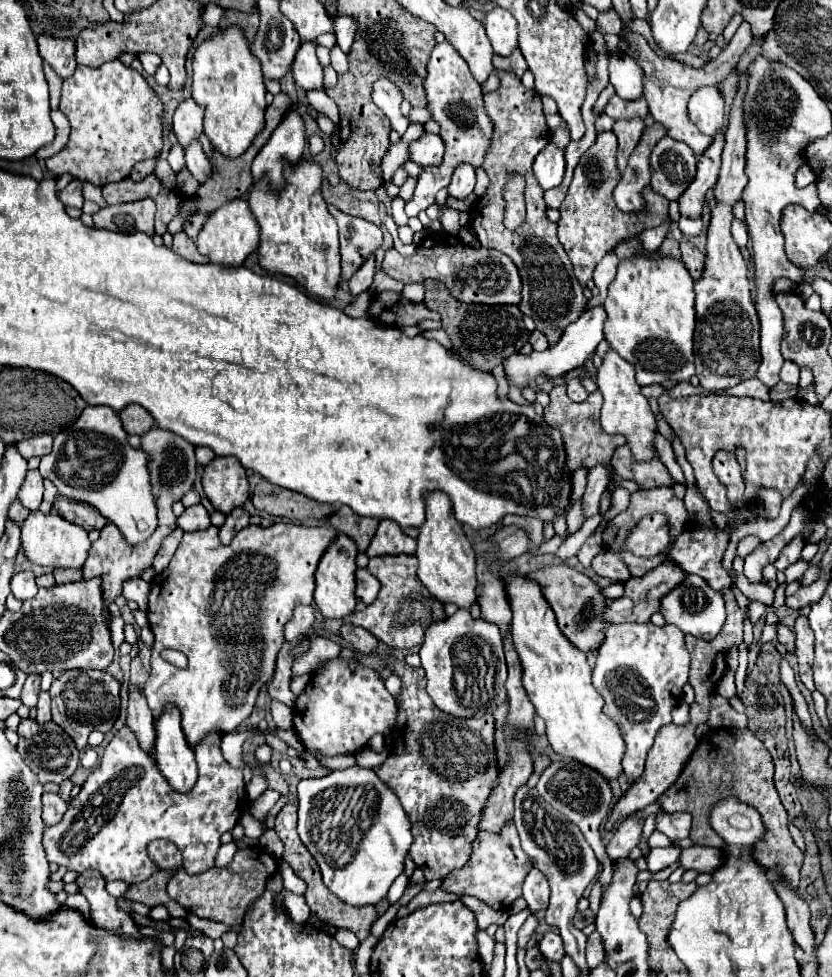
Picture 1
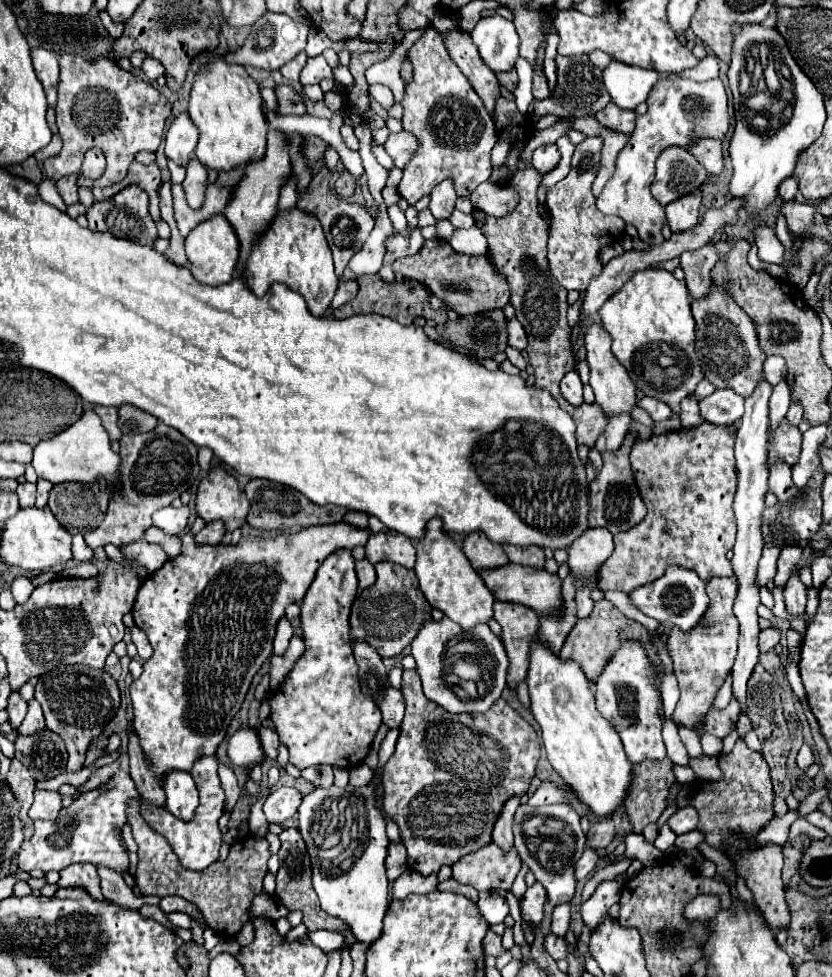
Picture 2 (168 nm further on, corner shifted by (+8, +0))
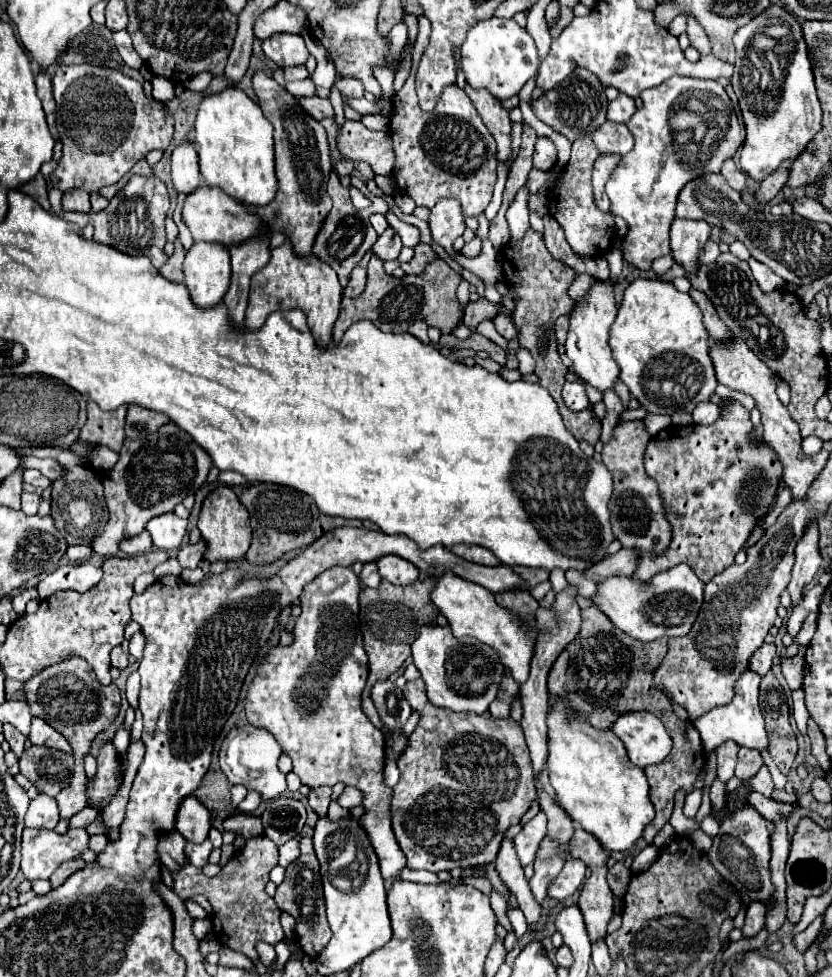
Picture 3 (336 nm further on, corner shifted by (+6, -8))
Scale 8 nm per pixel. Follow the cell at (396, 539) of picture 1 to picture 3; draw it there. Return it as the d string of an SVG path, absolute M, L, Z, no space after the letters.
M394 554L378 558L376 564L378 564L380 576L386 578L388 582L406 586L418 578L418 568L412 562L400 558L400 556L394 556Z

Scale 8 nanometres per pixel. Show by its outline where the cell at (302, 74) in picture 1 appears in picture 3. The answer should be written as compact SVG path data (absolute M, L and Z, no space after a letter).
M294 66L294 68L284 68L284 78L286 80L304 80L308 78L308 70L306 66Z

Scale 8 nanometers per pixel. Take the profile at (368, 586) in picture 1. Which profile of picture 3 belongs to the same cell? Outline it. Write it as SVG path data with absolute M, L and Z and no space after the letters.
M368 562L368 564L364 564L364 568L362 568L362 572L360 572L360 580L362 580L362 584L364 586L368 586L368 588L376 588L378 584L380 584L380 574L378 574L378 568L376 568L376 564L374 562Z

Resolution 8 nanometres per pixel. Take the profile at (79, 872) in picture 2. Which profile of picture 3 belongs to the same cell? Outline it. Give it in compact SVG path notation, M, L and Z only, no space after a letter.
M82 858L74 860L74 862L66 862L66 864L62 864L62 866L50 876L50 882L52 882L54 888L58 888L58 886L62 886L62 882L66 882L68 876L72 876L74 872L84 870L84 868L86 868L86 862L84 862Z

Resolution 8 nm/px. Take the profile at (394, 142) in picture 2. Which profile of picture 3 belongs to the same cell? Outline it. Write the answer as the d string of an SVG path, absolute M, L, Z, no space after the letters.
M346 120L340 128L338 148L348 160L370 162L376 174L392 174L394 148L388 132L372 132L362 122Z

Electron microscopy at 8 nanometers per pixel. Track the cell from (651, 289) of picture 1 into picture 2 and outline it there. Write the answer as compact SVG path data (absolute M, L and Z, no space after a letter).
M648 268L648 270L636 272L600 308L600 318L604 322L604 328L612 336L612 352L624 364L636 388L642 390L646 396L666 402L676 414L680 412L680 400L690 396L696 390L696 384L704 378L700 358L696 354L696 324L692 320L690 304L692 304L692 298L682 280L676 280L666 270Z

